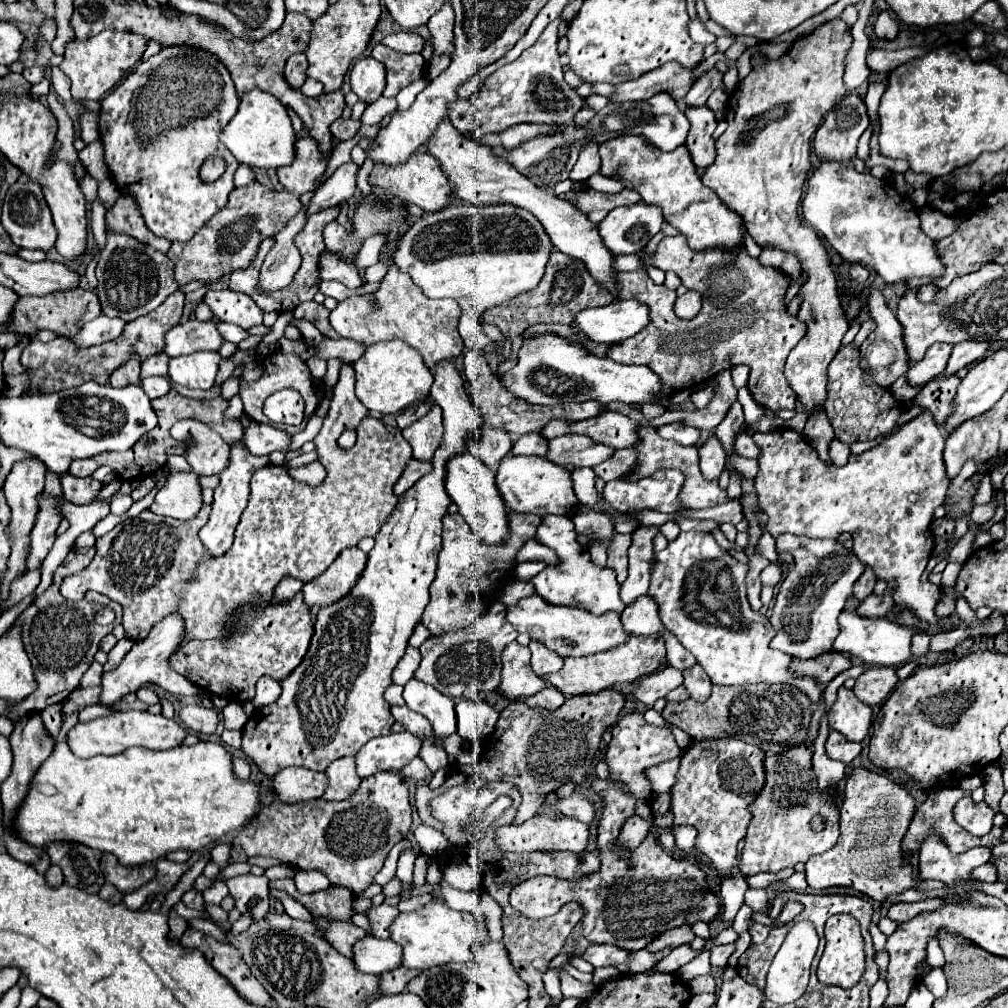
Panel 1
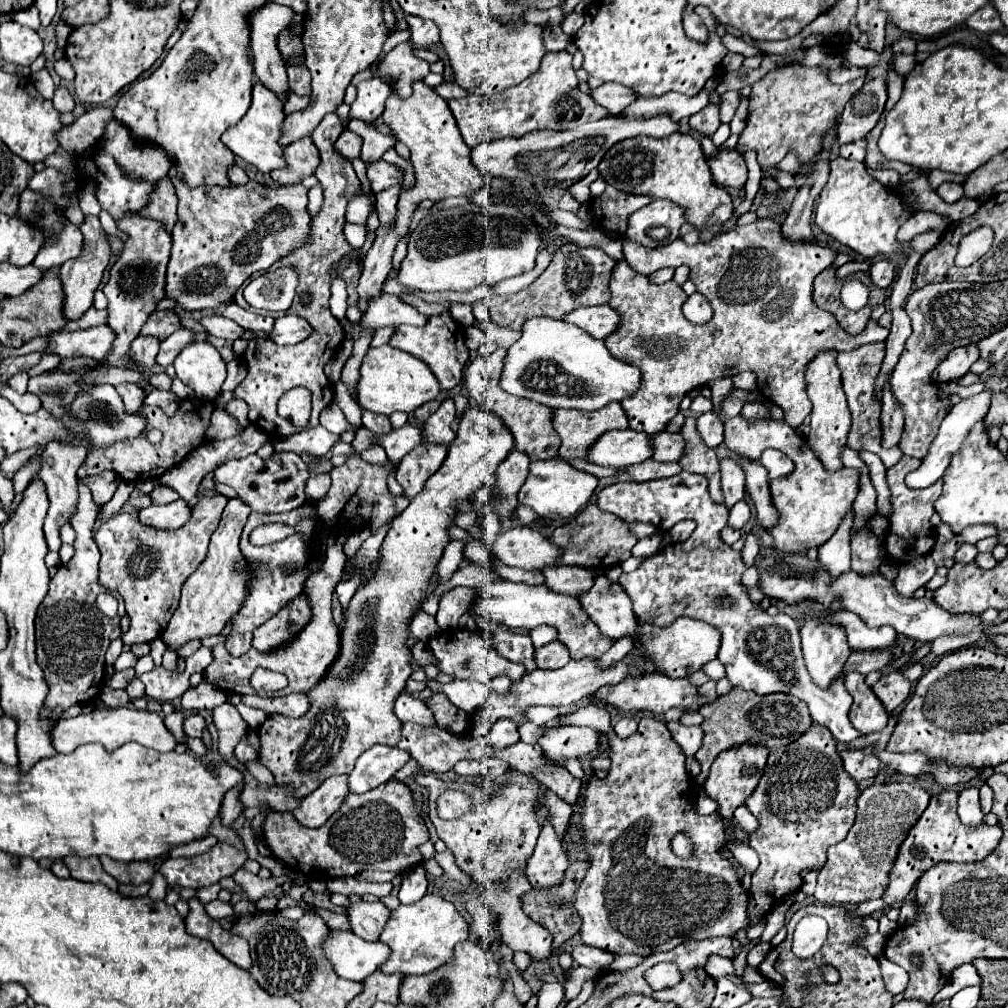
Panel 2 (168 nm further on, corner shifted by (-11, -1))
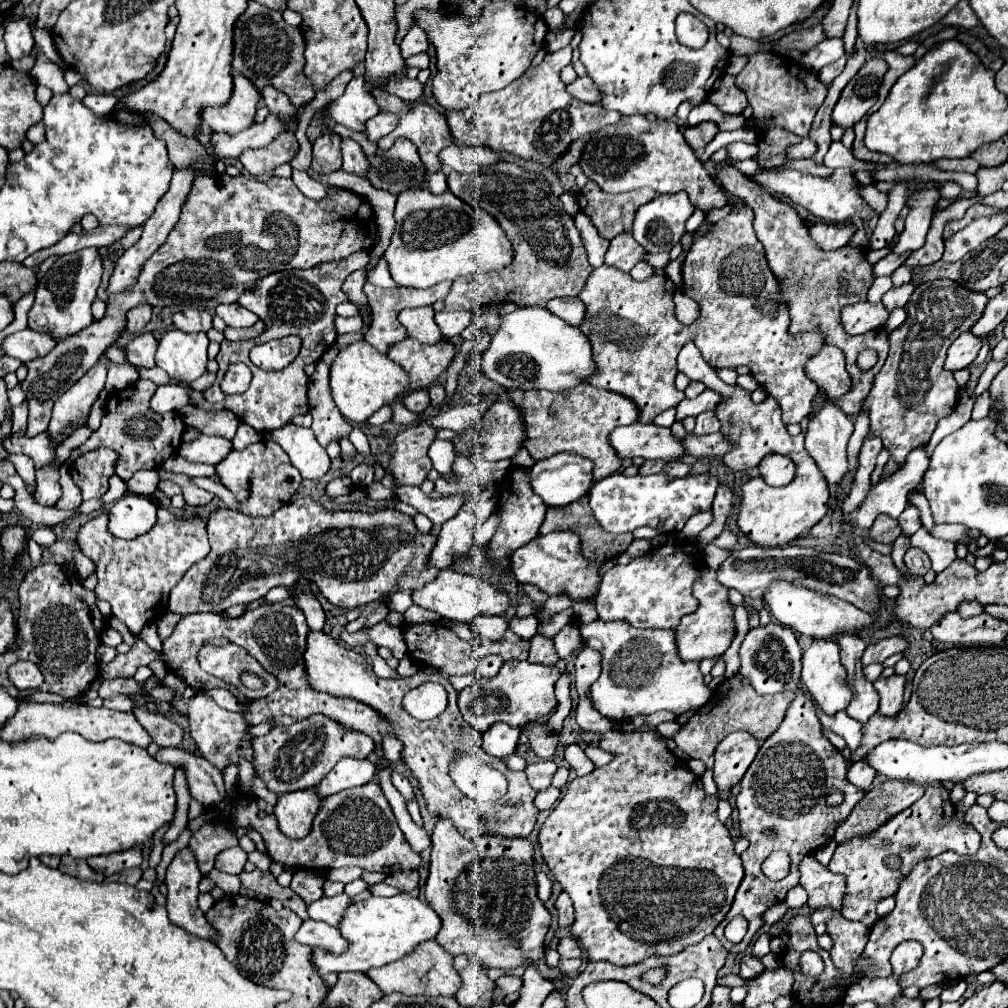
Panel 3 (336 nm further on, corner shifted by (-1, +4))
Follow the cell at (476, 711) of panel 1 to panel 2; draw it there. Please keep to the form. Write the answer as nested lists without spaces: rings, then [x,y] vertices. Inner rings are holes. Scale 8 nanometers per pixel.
[[[497,721],[487,735],[487,745],[489,745],[487,756],[491,757],[495,751],[505,749],[507,745],[513,745],[517,741],[519,741],[517,725],[513,725],[513,721]]]

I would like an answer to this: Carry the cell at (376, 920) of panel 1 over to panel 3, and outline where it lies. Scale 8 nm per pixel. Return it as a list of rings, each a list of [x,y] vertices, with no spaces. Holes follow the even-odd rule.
[[[339,894],[333,898],[319,898],[317,902],[309,904],[309,916],[313,920],[321,920],[327,922],[331,926],[339,926],[339,920],[343,920],[343,912],[347,912],[347,908],[351,906],[351,898],[347,894]]]

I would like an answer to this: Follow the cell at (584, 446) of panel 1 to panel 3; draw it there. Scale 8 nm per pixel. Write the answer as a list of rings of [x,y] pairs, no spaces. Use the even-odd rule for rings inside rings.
[[[631,424],[619,426],[611,432],[609,444],[615,448],[619,458],[659,458],[675,460],[683,456],[681,440],[677,440],[669,428],[655,424]]]

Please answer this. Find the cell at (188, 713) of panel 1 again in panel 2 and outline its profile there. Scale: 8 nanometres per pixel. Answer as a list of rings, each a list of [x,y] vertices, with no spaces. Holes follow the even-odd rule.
[[[191,715],[183,723],[183,731],[185,731],[187,737],[201,737],[203,735],[203,727],[205,727],[205,719],[199,717],[199,715]]]

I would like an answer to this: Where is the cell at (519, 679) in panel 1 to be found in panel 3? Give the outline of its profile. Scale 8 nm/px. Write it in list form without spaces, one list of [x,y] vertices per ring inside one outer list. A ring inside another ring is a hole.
[[[477,616],[471,622],[471,628],[481,636],[481,638],[489,638],[489,640],[503,640],[505,630],[507,630],[507,620],[501,616]]]

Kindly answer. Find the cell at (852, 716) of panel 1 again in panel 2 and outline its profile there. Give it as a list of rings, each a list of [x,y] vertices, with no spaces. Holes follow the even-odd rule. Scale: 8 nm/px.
[[[851,671],[843,679],[847,691],[853,697],[853,705],[849,711],[853,727],[861,733],[881,731],[887,725],[887,711],[881,705],[881,701],[875,697],[871,687],[865,685],[865,675]]]

